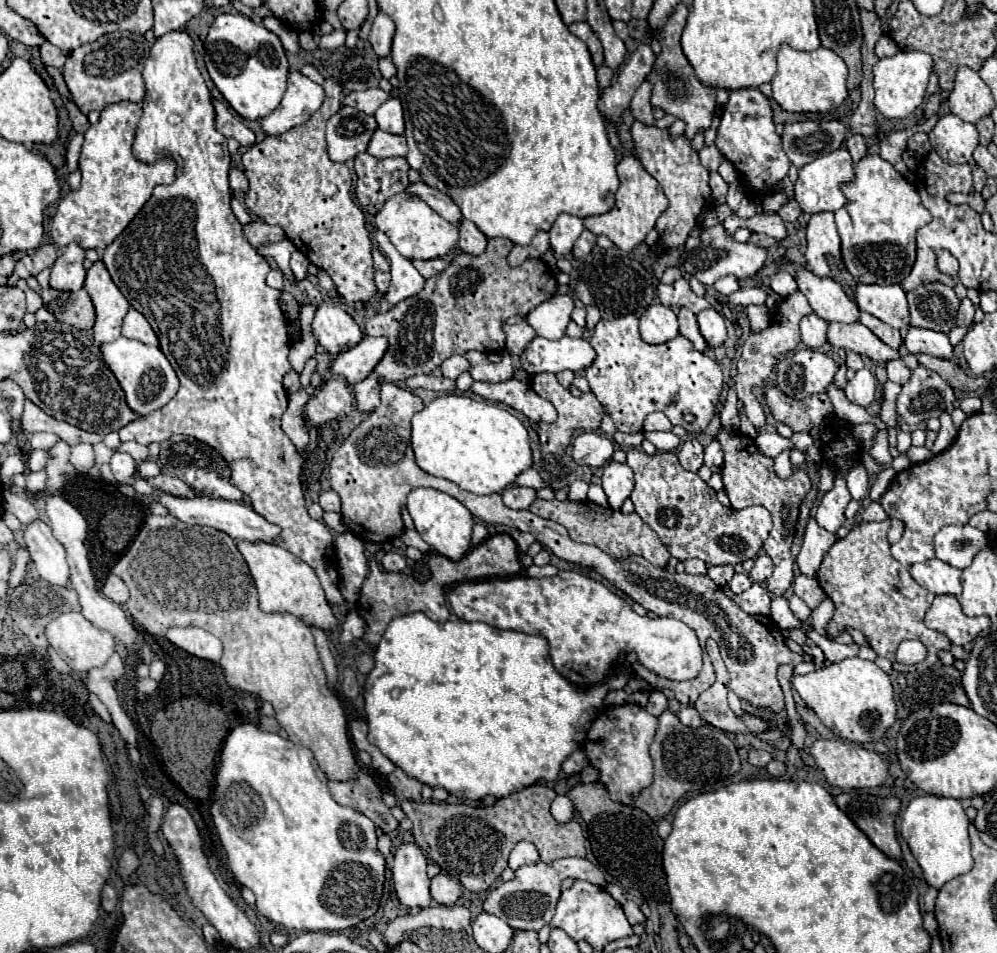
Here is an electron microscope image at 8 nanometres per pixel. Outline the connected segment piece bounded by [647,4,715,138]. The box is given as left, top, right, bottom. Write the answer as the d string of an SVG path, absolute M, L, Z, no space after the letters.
M679 4L677 10L671 14L667 26L663 28L663 32L659 36L659 44L661 44L663 52L661 52L661 56L655 58L653 70L647 78L653 82L651 104L661 106L667 114L673 114L675 118L683 118L687 124L685 132L689 138L693 138L697 130L707 130L711 126L711 118L713 118L713 110L715 110L715 88L703 86L695 78L695 72L681 50L679 40L681 40L685 22L687 22L687 14L689 14L689 10L683 4Z

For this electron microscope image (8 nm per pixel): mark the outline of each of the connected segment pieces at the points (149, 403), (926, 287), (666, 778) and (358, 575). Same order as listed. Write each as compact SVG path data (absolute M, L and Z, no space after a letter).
M119 336L115 342L103 344L101 352L125 392L127 406L131 406L131 410L135 410L139 418L145 418L147 414L159 410L159 406L165 406L171 398L175 398L175 390L179 390L177 374L157 346L147 346L143 342Z
M939 282L923 284L909 292L907 300L911 310L911 326L931 328L945 334L949 334L951 326L955 326L959 300L953 288L947 288Z
M669 710L659 716L659 728L651 744L651 760L655 766L653 784L643 788L633 798L633 806L647 812L653 820L665 818L685 794L719 790L729 784L729 780L741 770L735 742L723 730L713 728L711 724L703 724L697 730L683 726L679 718Z
M343 532L335 538L335 552L337 552L337 560L339 560L341 594L347 602L355 602L361 582L367 574L365 546L351 532Z

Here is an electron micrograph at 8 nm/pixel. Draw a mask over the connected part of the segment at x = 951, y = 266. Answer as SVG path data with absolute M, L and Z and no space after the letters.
M939 250L937 254L937 266L943 274L951 276L951 278L957 278L957 270L959 270L959 262L953 254L947 254L947 250Z

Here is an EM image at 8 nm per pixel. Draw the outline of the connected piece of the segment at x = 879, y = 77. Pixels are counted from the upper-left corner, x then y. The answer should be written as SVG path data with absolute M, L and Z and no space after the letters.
M897 52L891 58L881 58L873 66L873 86L875 86L875 108L889 120L907 118L925 98L929 72L933 68L933 60L925 52Z

